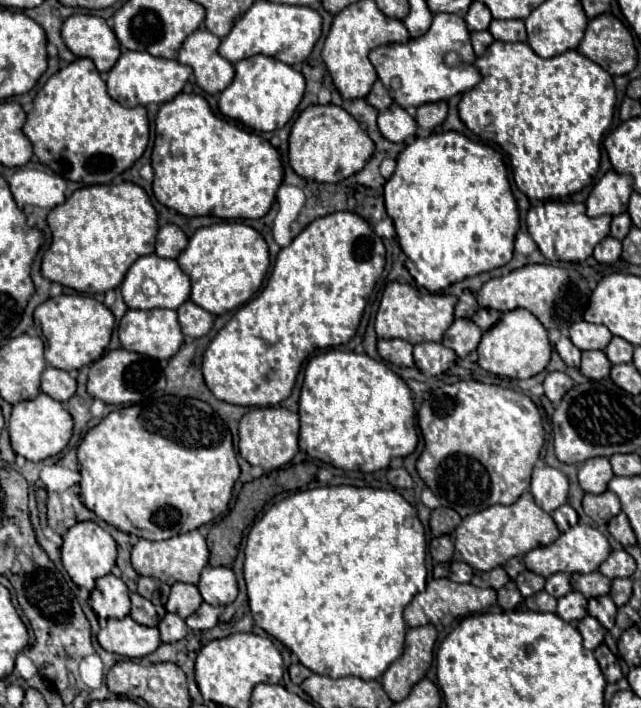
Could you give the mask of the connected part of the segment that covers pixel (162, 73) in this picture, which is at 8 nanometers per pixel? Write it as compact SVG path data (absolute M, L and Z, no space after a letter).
M124 51L116 61L114 69L108 73L108 81L106 81L108 95L124 107L166 103L166 101L172 101L182 91L190 73L192 73L192 67L182 65L174 59L152 57L150 53L140 53L140 51Z

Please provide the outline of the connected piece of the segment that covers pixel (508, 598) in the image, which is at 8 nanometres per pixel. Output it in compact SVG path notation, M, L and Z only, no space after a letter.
M510 580L506 587L498 589L498 605L502 607L504 611L514 610L524 598L520 595L520 592L513 580Z

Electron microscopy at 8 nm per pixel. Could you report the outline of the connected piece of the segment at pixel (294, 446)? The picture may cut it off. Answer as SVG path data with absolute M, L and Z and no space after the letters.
M284 407L252 409L244 415L244 419L240 419L240 455L250 465L258 465L262 469L280 469L298 453L298 429L300 419L294 411L288 411Z

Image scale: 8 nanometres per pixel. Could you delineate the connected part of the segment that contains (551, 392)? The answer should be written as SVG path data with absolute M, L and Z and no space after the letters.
M560 371L548 373L546 379L544 379L546 397L548 397L552 403L558 403L572 387L574 387L574 381L572 381L566 373L560 373Z

